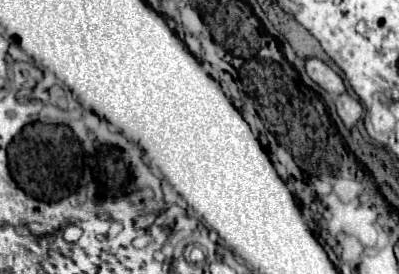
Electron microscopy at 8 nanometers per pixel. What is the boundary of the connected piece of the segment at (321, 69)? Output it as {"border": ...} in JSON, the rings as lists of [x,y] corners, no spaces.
{"border":[[[307,58],[305,60],[305,72],[309,74],[309,78],[319,84],[323,90],[331,92],[331,94],[341,94],[345,92],[345,86],[343,86],[343,80],[325,64],[321,62],[319,58]]]}

